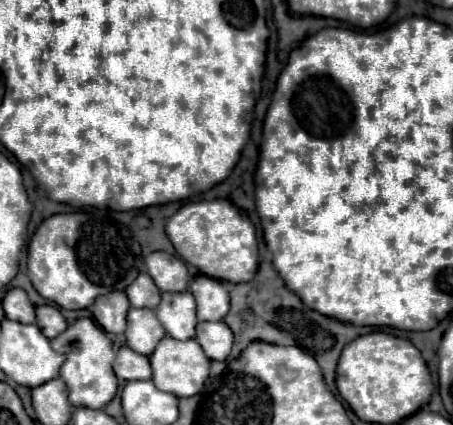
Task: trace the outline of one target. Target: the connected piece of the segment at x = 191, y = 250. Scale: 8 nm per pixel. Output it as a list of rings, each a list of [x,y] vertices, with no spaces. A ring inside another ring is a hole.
[[[226,199],[186,203],[166,221],[166,235],[178,255],[208,277],[230,283],[246,283],[256,275],[258,247],[254,227],[240,215],[238,207]]]

